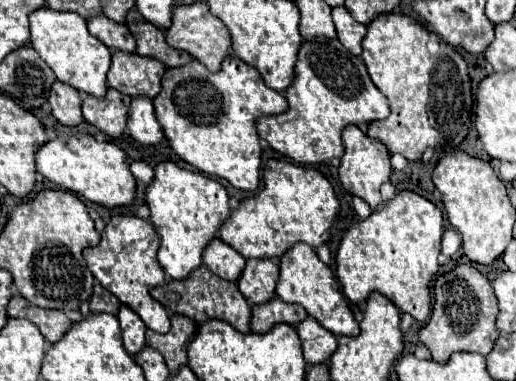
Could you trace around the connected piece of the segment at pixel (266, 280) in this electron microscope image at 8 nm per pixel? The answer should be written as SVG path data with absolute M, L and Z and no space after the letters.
M247 260L247 266L237 282L241 294L251 304L265 304L275 296L279 266L271 260Z

